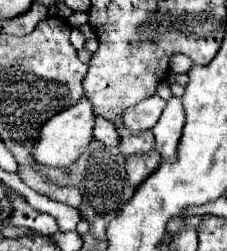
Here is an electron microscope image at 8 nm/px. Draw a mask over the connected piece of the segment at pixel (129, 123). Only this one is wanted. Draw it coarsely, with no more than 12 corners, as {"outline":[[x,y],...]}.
{"outline":[[149,96],[123,112],[133,134],[157,124],[165,102]]}

